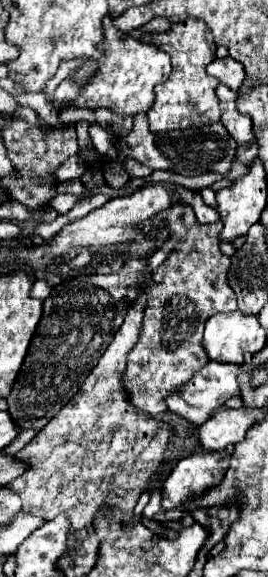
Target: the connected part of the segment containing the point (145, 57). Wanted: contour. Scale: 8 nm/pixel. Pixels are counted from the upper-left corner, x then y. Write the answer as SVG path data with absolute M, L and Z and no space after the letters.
M111 23L105 29L105 41L103 41L103 51L105 59L95 77L81 87L79 97L73 101L73 107L87 107L87 109L99 109L107 107L113 109L121 115L137 115L137 113L147 113L149 107L153 105L155 93L153 87L157 83L167 81L171 75L171 57L163 53L157 45L145 45L143 41L131 37L129 33L121 33L115 29Z

